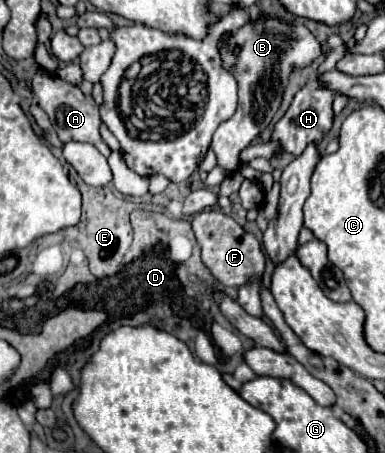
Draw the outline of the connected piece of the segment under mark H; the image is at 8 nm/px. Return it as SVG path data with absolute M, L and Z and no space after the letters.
M310 78L308 84L294 96L288 112L278 120L272 140L282 142L284 152L300 156L308 144L314 144L314 142L318 144L330 132L332 122L334 122L332 100L334 100L334 92L328 88L322 88L318 78Z

